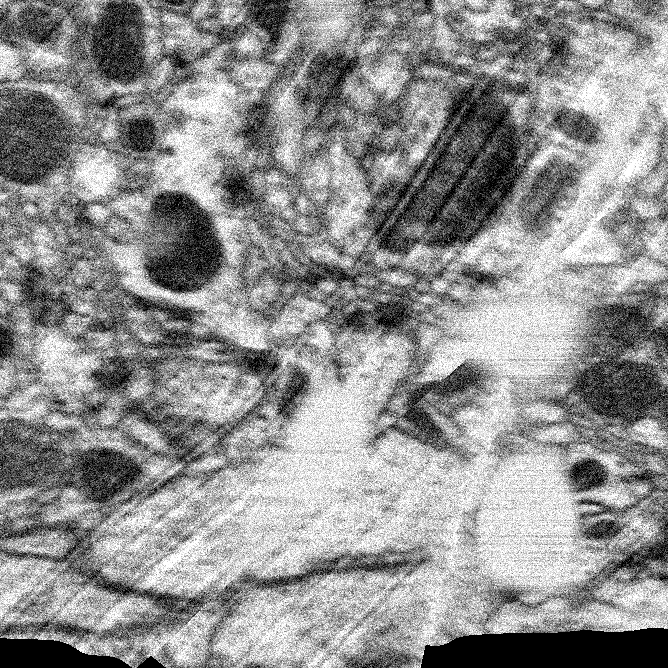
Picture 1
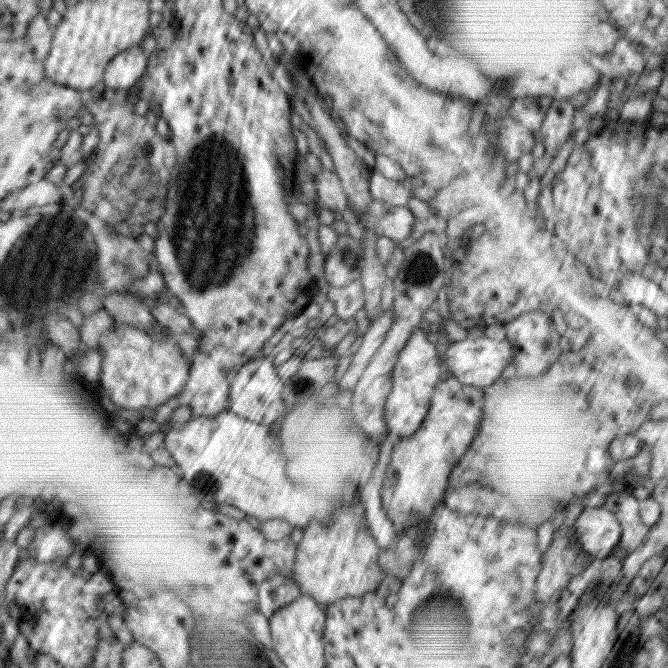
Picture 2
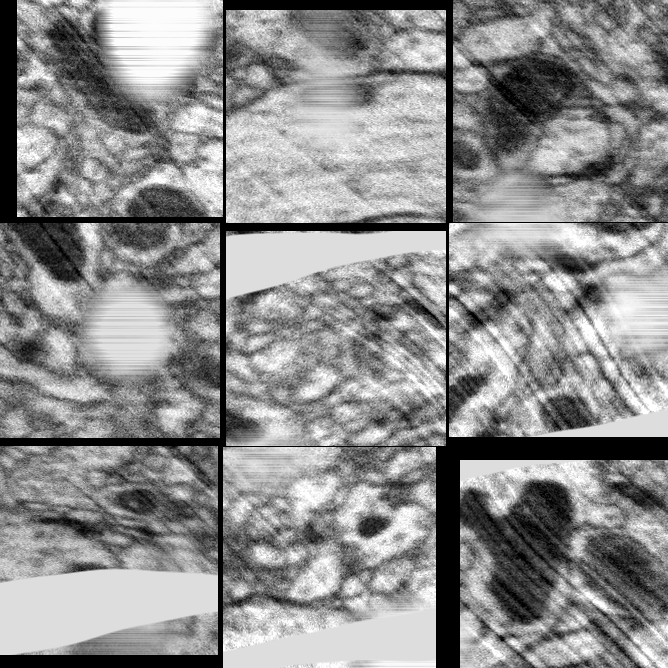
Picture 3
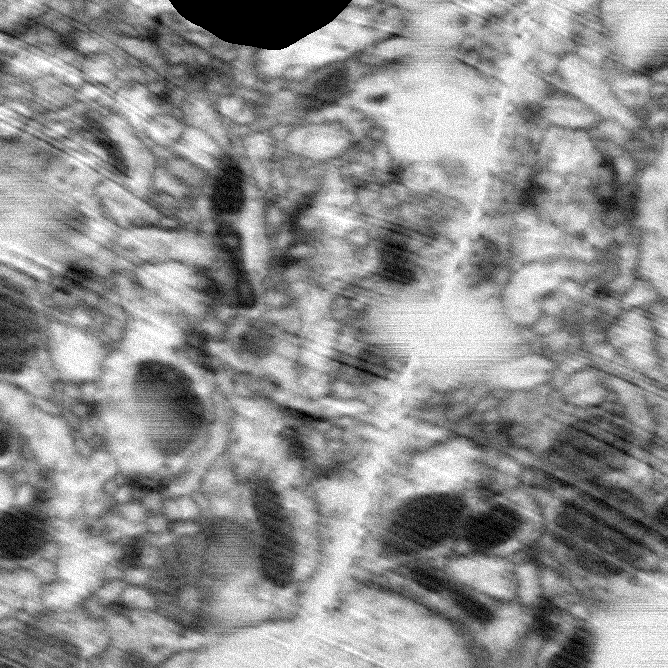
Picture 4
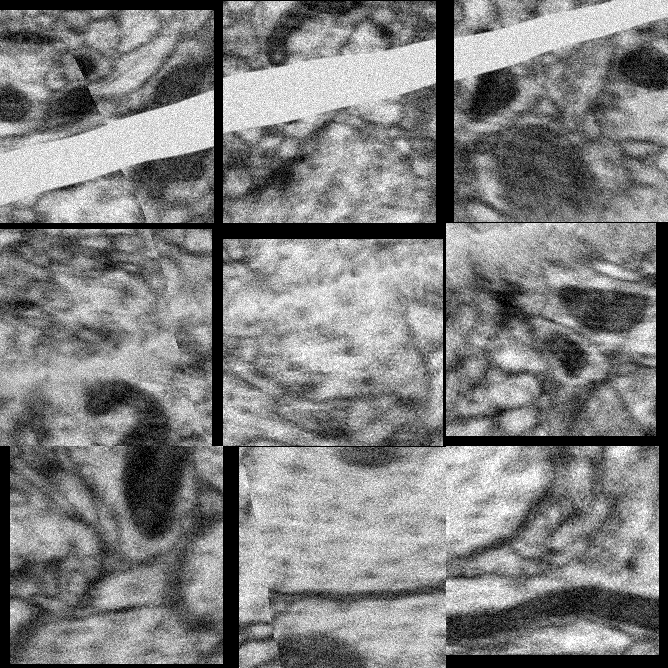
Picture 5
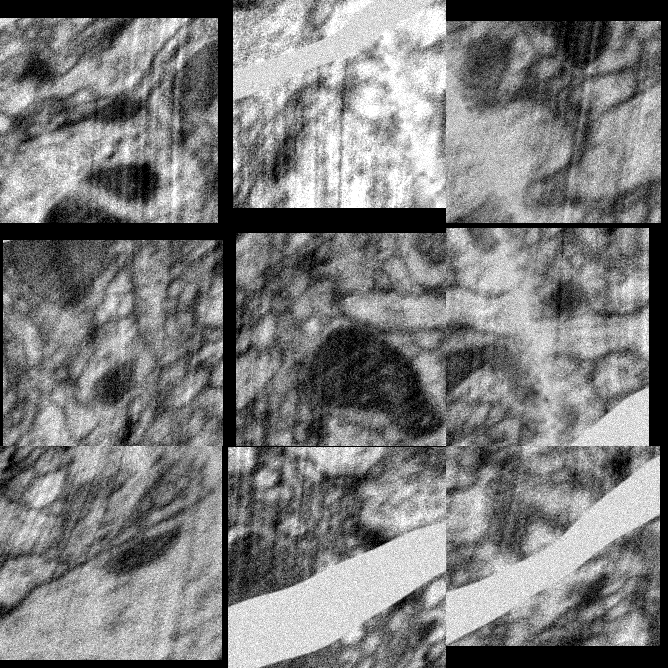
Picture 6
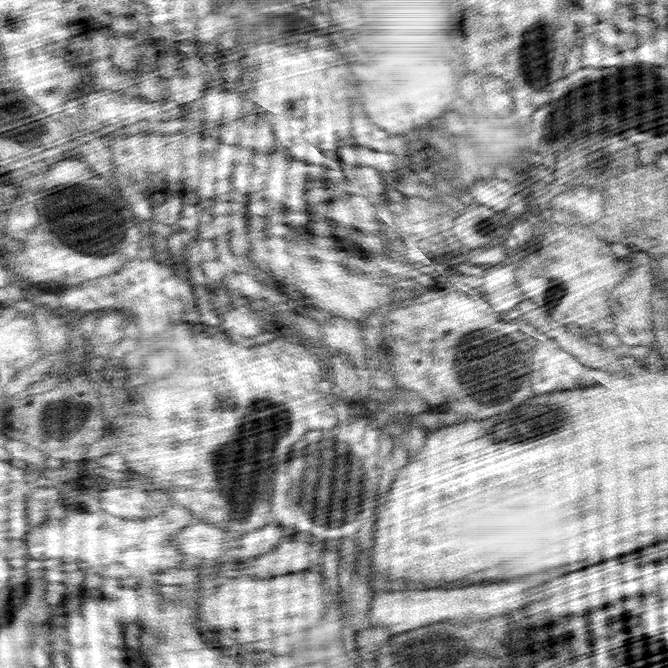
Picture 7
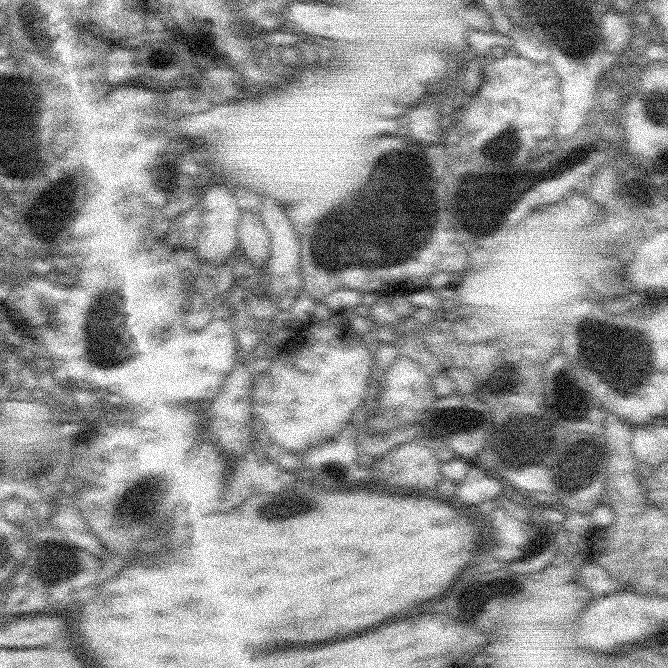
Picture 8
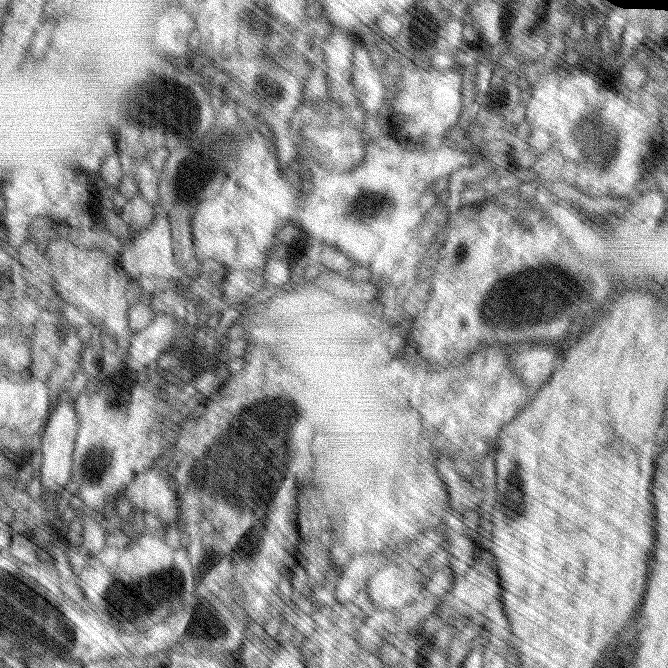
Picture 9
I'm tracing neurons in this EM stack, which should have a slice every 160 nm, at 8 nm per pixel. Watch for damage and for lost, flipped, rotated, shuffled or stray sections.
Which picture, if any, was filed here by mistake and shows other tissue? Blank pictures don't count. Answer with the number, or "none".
2

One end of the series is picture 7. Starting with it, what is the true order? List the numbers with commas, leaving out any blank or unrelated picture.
7, 3, 6, 5, 9, 8, 1, 4

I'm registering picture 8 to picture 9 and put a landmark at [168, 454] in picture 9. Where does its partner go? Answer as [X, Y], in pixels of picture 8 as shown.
[390, 137]

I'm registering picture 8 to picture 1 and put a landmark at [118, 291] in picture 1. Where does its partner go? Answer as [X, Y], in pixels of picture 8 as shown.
[61, 378]

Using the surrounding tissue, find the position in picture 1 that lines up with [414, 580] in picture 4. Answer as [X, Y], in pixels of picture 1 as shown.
[416, 431]

